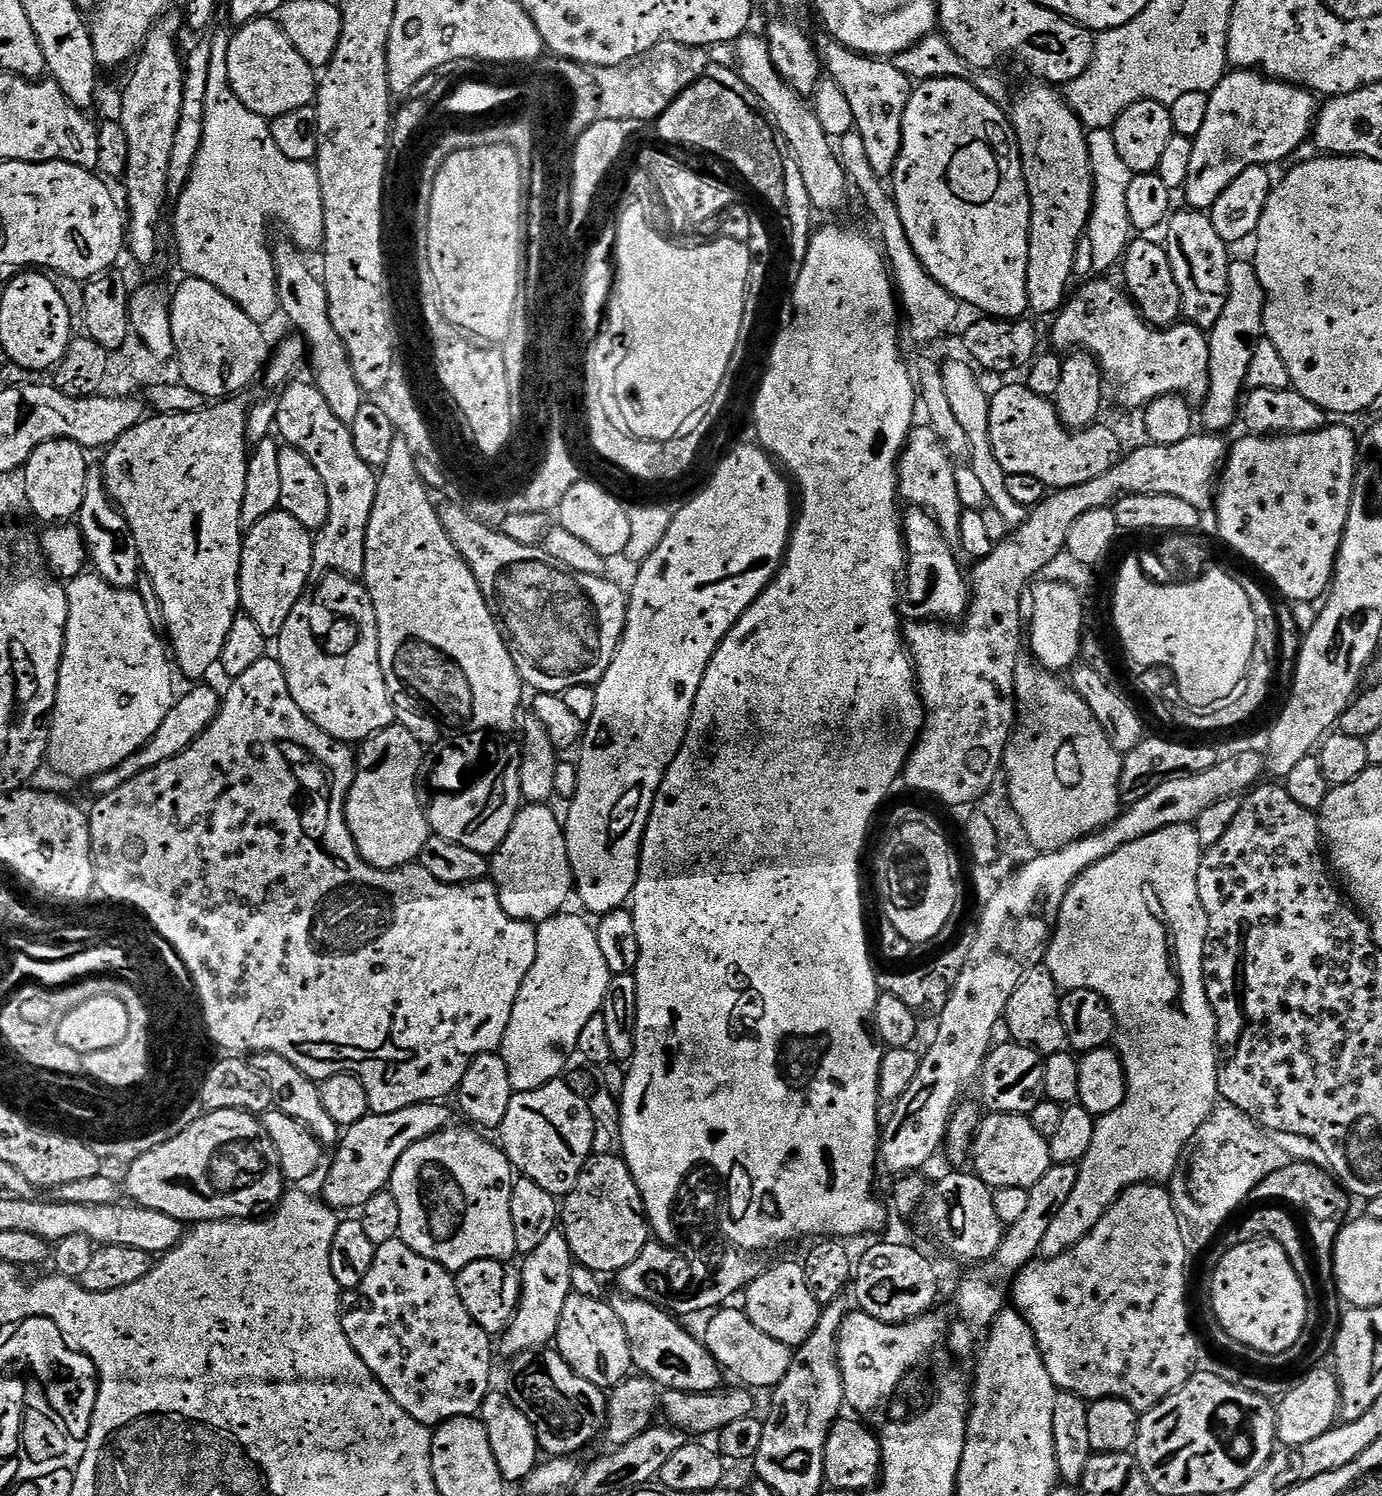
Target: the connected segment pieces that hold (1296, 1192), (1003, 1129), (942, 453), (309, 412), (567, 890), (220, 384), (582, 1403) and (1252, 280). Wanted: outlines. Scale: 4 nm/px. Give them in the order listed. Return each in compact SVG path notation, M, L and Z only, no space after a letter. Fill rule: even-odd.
M1289 1162L1274 1174L1266 1177L1254 1189L1251 1199L1256 1202L1279 1202L1281 1205L1291 1206L1293 1209L1301 1208L1316 1223L1306 1228L1306 1236L1314 1249L1315 1263L1316 1260L1320 1263L1320 1268L1318 1267L1319 1279L1331 1281L1334 1276L1332 1255L1336 1253L1336 1239L1341 1230L1340 1223L1349 1215L1347 1212L1350 1196L1335 1175L1327 1167L1324 1168L1319 1168L1316 1164Z
M985 1115L980 1121L979 1131L970 1151L971 1162L973 1160L976 1163L975 1175L993 1190L1006 1186L1032 1188L1038 1178L1046 1174L1046 1170L1054 1167L1048 1141L1049 1137L1034 1130L1028 1116Z
M913 427L897 465L897 493L903 501L908 500L909 505L922 507L930 512L950 542L959 539L961 516L964 511L961 499L958 498L957 483L954 479L955 469L953 457L932 428Z
M312 382L296 383L289 383L279 393L281 396L276 400L274 428L277 433L280 431L279 439L287 447L297 448L302 454L306 454L306 458L310 458L310 462L314 462L314 470L318 470L318 474L322 474L322 482L326 482L326 494L330 498L330 518L326 526L320 529L312 545L312 571L320 578L327 576L329 572L343 572L345 576L353 578L363 577L366 562L366 530L370 526L370 514L374 510L377 469L369 466L362 458L362 454L358 454L351 427L343 420L339 420L334 410L330 410L330 402L326 402L322 390Z
M525 803L516 814L510 834L490 860L490 876L496 885L496 896L502 902L502 910L510 914L512 920L541 922L565 911L564 903L574 892L572 859L568 856L568 838L565 825L551 812L548 804Z
M188 276L171 293L171 312L173 342L176 347L175 359L180 367L180 379L190 390L202 394L209 401L216 402L221 398L232 398L251 382L255 376L263 373L270 355L270 344L264 337L261 321L250 318L218 286L200 280L197 276Z
M540 1350L521 1370L512 1384L510 1395L522 1414L530 1418L540 1443L541 1453L552 1458L572 1458L591 1440L601 1439L608 1423L605 1389L586 1382L555 1350Z
M1233 259L1228 265L1230 282L1226 310L1222 318L1210 329L1206 340L1206 395L1203 397L1204 409L1198 416L1204 419L1209 433L1220 434L1232 423L1237 423L1242 408L1242 397L1246 392L1250 362L1257 344L1264 336L1264 297L1262 282L1256 273L1255 263ZM1208 392L1208 397L1207 396Z

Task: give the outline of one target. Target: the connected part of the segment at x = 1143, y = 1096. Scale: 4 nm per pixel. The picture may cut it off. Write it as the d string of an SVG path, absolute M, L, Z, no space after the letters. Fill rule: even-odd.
M1172 824L1146 838L1138 838L1138 842L1122 846L1102 862L1090 866L1072 883L1062 902L1062 910L1056 920L1056 926L1046 953L1046 967L1050 970L1050 974L1054 974L1056 985L1061 990L1074 988L1094 990L1111 1006L1112 1013L1116 1016L1116 1027L1120 1031L1119 1035L1115 1037L1114 1044L1119 1051L1120 1059L1124 1061L1124 1071L1128 1073L1128 1096L1122 1102L1122 1106L1118 1106L1118 1110L1096 1120L1094 1142L1078 1165L1080 1169L1078 1182L1074 1186L1074 1190L1070 1190L1070 1198L1066 1198L1062 1210L1058 1210L1058 1214L1054 1214L1054 1222L1050 1222L1050 1230L1046 1230L1046 1238L1042 1238L1040 1243L1040 1252L1045 1257L1057 1256L1065 1252L1066 1249L1073 1248L1108 1213L1111 1204L1133 1184L1167 1181L1172 1173L1180 1167L1184 1148L1190 1142L1190 1138L1194 1138L1198 1126L1202 1126L1202 1122L1206 1122L1206 1118L1215 1110L1218 1103L1216 1015L1212 1009L1212 1003L1208 1000L1204 985L1204 943L1208 933L1208 919L1206 918L1206 910L1202 906L1202 898L1198 894L1198 870L1200 869L1201 855L1200 839L1195 827L1192 824Z

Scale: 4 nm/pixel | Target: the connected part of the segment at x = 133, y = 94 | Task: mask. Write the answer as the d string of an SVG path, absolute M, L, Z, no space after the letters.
M165 14L157 20L156 25L148 31L144 39L142 51L135 57L131 65L132 77L124 88L121 98L118 119L126 130L126 138L130 142L130 158L126 187L128 202L126 205L126 244L132 248L132 256L140 264L152 264L156 260L156 251L160 248L160 219L164 216L167 201L167 167L170 166L171 151L174 147L175 134L178 133L179 115L182 114L183 84L185 61L181 53L176 53L176 35L182 28L182 20L176 14Z

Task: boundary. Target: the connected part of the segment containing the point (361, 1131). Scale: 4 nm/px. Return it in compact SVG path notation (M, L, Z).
M444 1102L415 1104L394 1110L394 1114L369 1114L351 1125L335 1149L337 1152L332 1160L332 1169L324 1180L324 1203L333 1210L363 1209L364 1204L391 1185L398 1158L402 1158L402 1154L406 1154L412 1144L433 1136L453 1123L452 1112L446 1105Z

